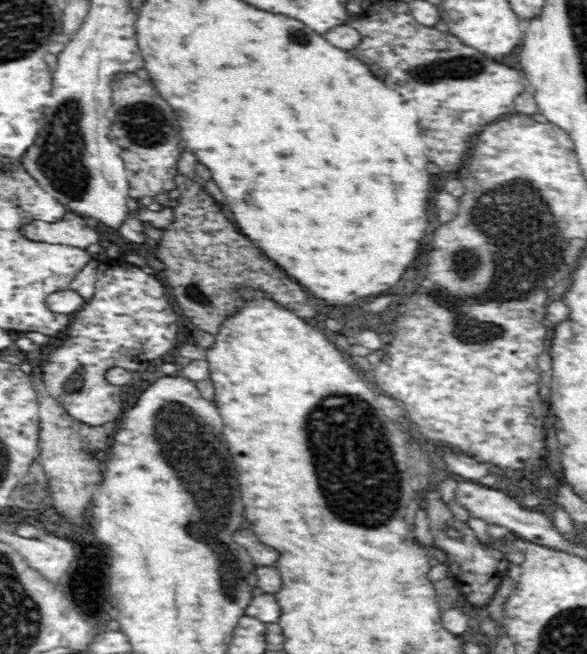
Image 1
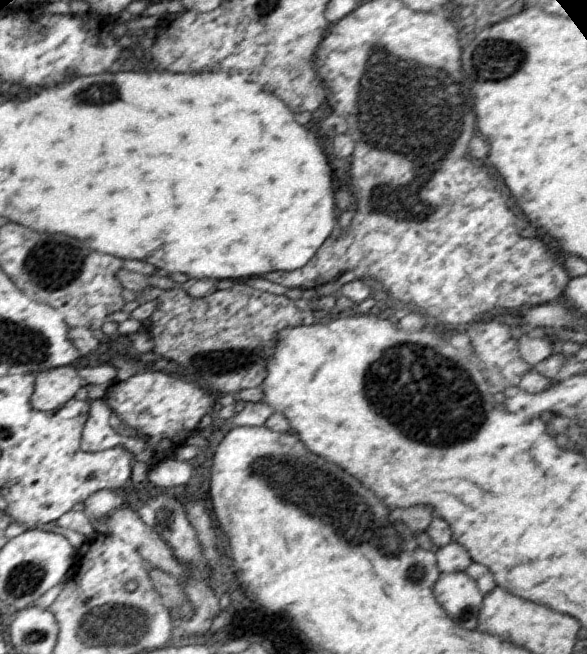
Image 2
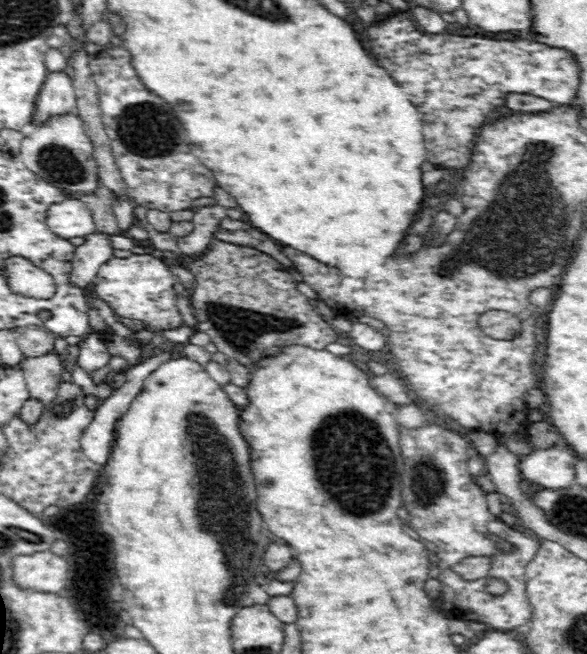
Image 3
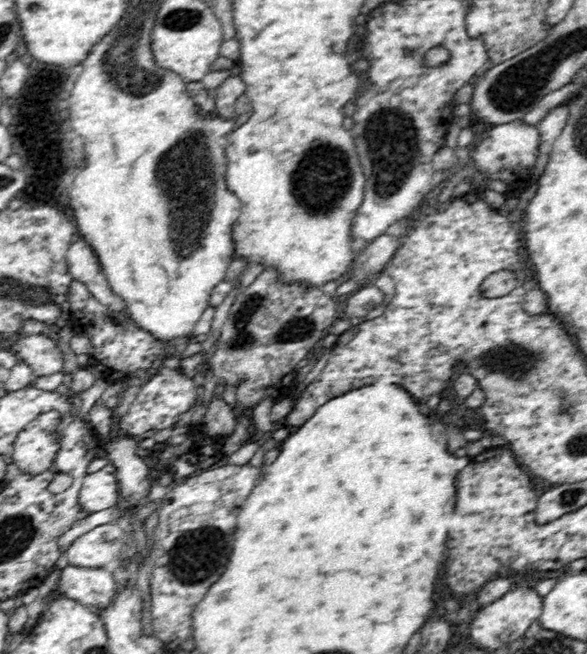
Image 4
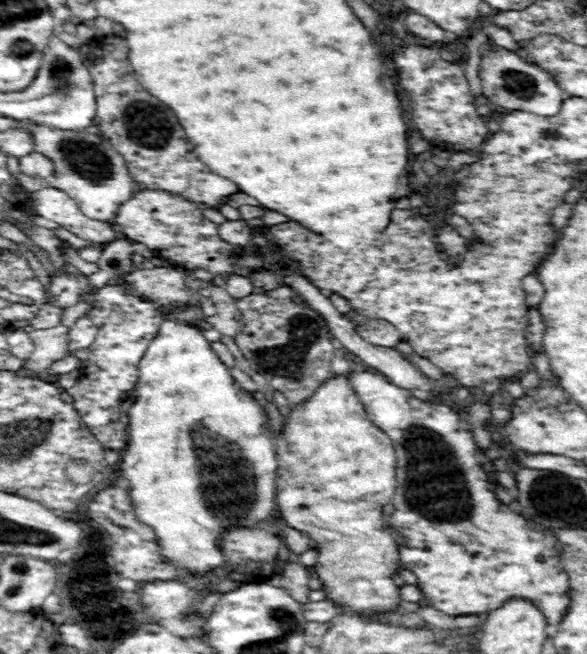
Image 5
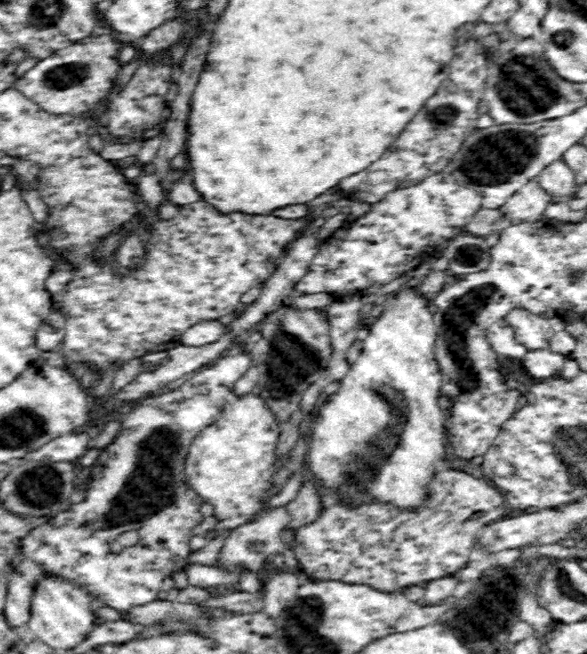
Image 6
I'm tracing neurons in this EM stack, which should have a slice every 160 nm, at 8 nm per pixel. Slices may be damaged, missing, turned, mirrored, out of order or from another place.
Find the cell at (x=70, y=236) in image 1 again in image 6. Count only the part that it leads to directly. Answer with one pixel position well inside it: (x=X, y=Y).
(x=528, y=204)

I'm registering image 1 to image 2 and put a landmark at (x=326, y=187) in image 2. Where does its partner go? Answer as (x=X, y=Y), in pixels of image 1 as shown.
(x=407, y=238)

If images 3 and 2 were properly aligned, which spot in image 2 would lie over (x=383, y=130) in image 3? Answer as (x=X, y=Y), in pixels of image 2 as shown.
(x=240, y=117)

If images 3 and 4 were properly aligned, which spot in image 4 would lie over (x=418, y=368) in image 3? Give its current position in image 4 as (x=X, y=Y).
(x=404, y=258)

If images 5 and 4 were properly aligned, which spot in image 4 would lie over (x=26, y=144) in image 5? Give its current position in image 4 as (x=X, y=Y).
(x=76, y=568)

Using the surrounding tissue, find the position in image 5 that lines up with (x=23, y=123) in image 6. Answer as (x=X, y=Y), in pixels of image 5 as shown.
(x=563, y=123)

